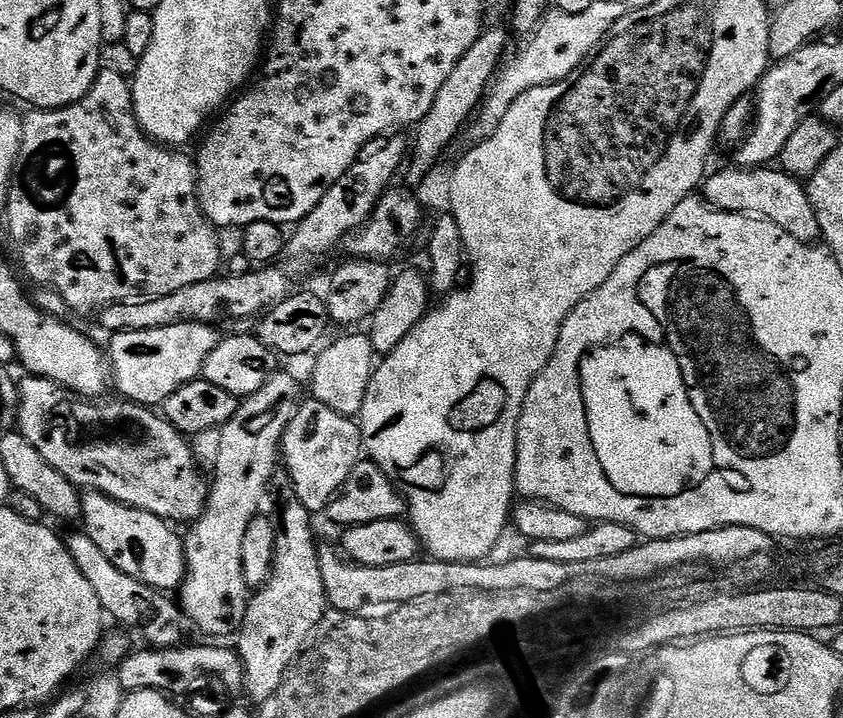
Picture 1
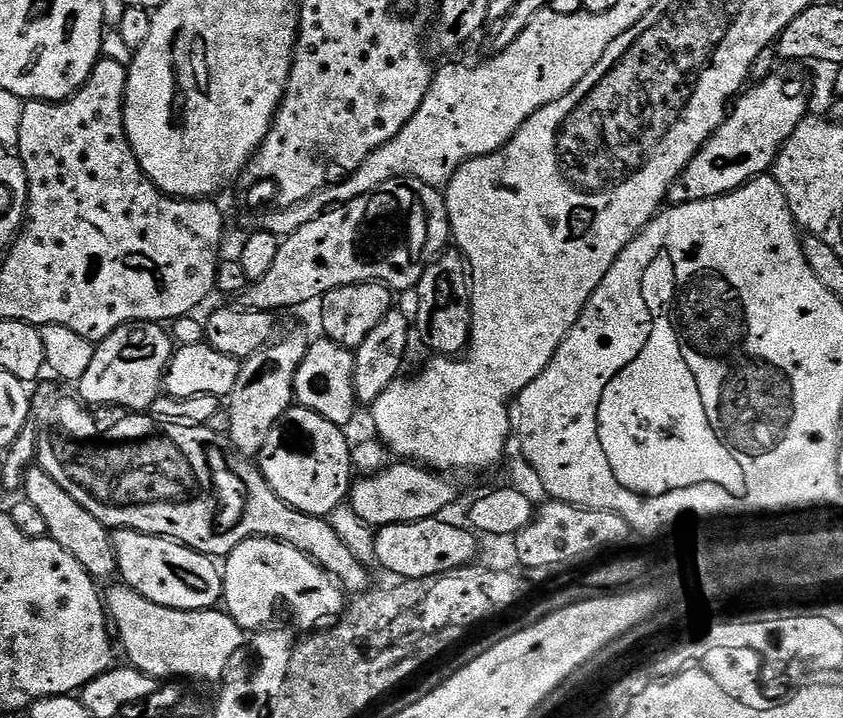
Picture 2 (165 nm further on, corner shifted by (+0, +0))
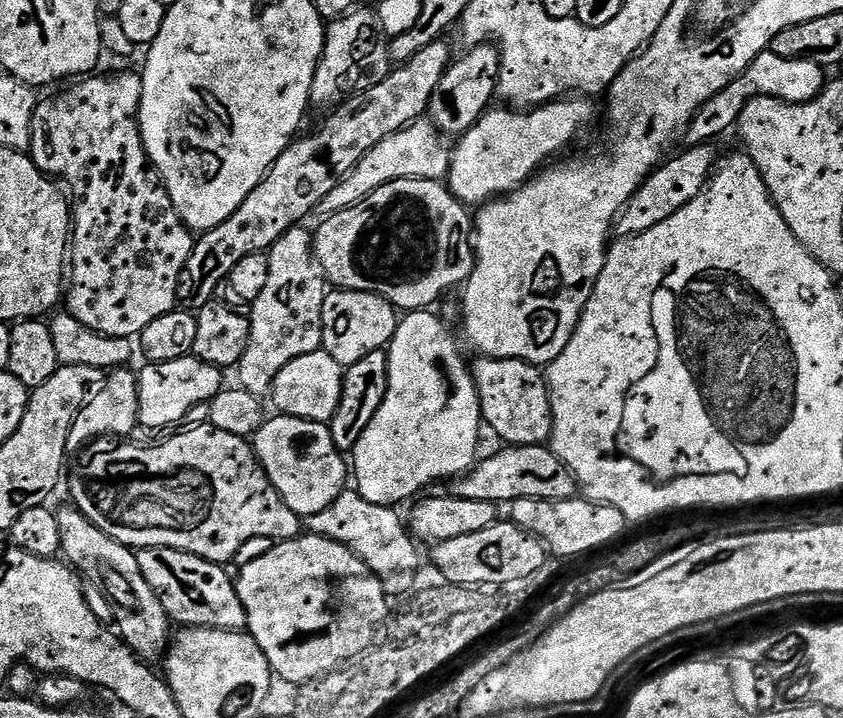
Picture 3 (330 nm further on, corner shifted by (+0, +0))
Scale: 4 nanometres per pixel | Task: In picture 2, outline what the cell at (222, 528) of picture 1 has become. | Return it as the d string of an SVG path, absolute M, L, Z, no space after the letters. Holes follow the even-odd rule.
M300 332L282 336L241 363L240 377L230 397L232 405L228 404L226 408L230 416L228 436L232 445L249 458L259 457L266 446L266 438L270 438L270 430L274 430L276 423L293 407L294 378L302 358L308 353L309 337Z

